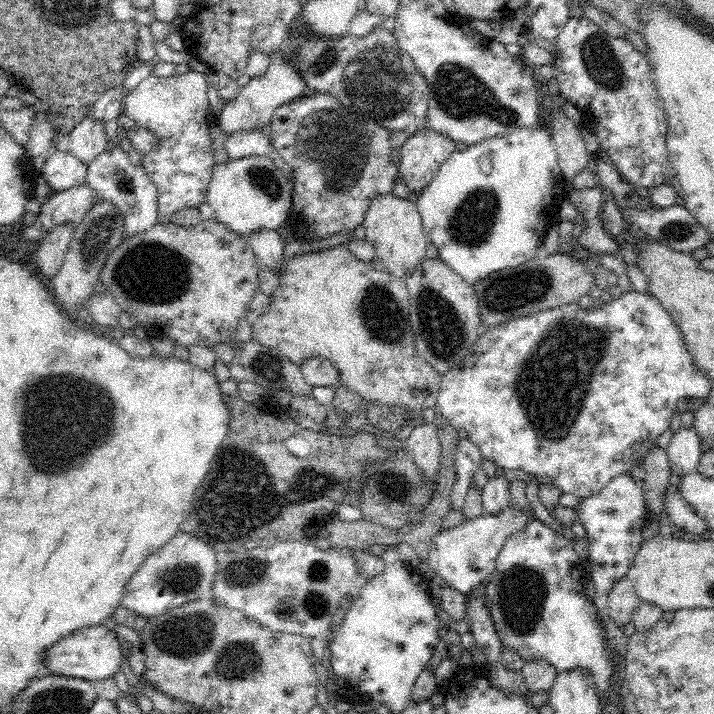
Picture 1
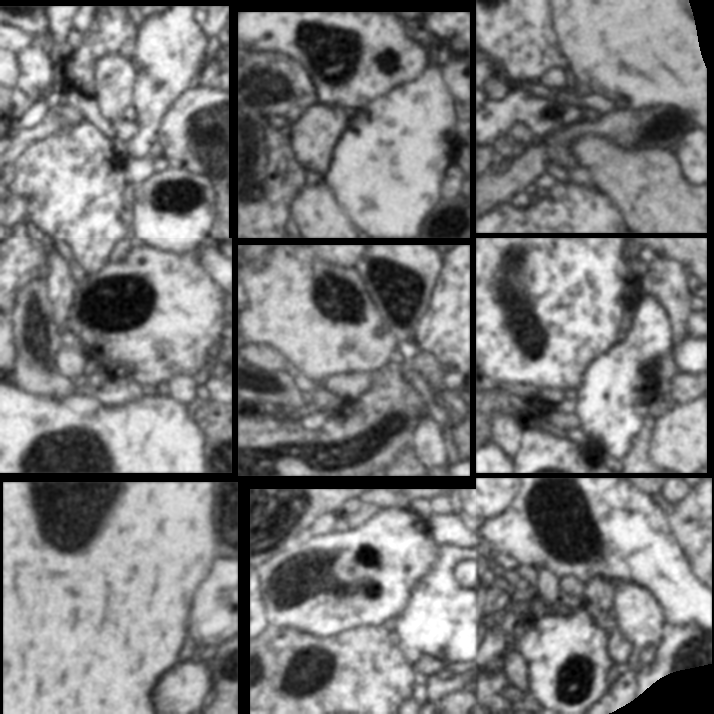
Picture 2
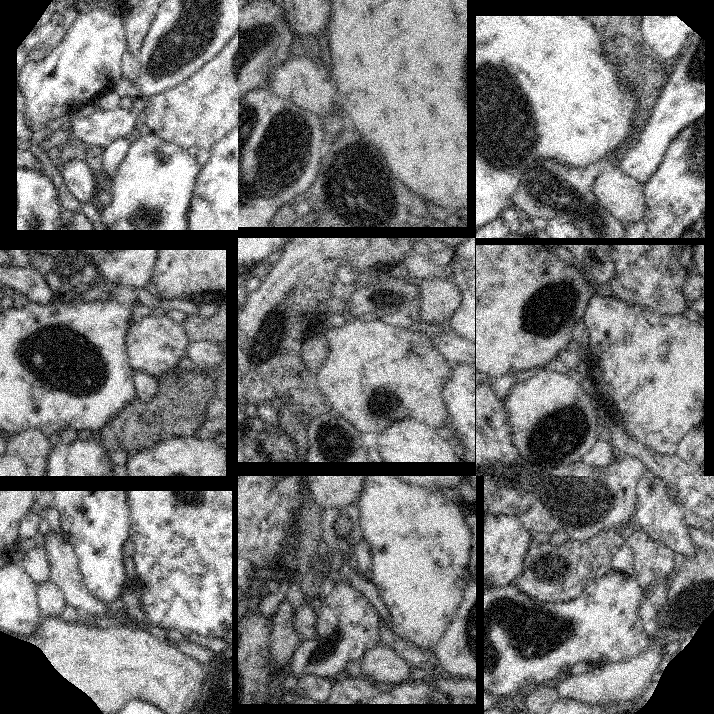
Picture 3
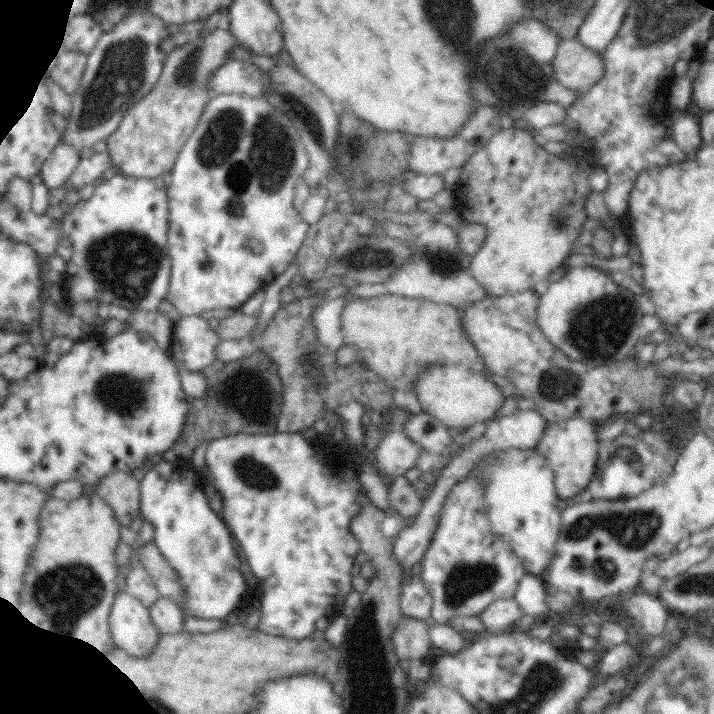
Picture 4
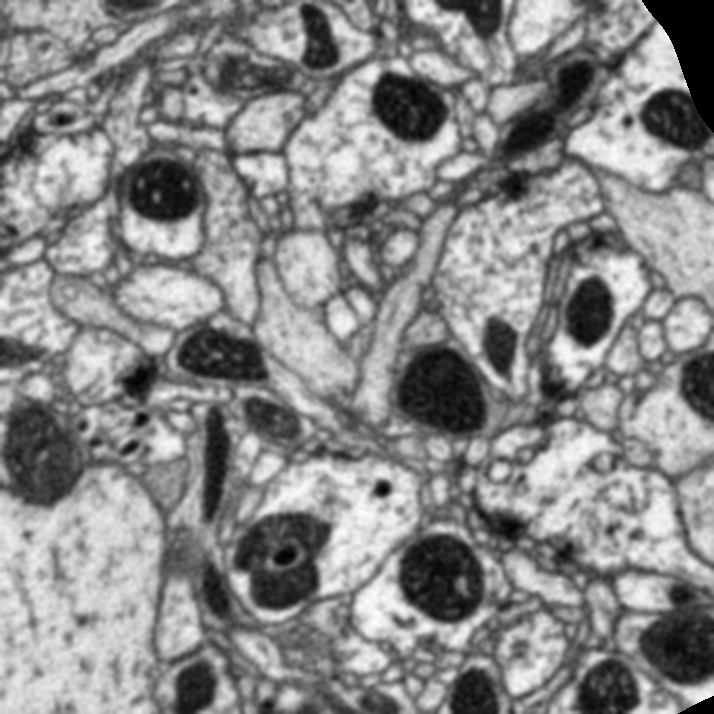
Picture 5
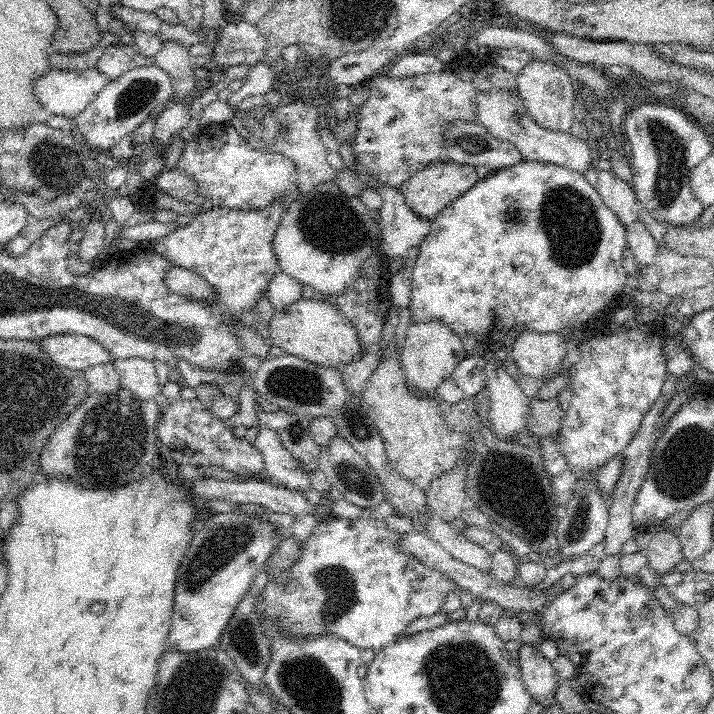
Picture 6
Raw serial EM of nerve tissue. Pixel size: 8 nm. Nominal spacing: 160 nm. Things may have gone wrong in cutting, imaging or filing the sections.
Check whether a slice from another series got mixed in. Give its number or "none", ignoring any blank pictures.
none

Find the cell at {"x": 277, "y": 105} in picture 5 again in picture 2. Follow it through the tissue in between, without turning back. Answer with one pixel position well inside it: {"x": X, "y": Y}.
{"x": 313, "y": 139}

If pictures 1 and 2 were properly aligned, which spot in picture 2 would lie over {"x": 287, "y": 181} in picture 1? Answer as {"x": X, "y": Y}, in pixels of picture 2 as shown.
{"x": 192, "y": 185}

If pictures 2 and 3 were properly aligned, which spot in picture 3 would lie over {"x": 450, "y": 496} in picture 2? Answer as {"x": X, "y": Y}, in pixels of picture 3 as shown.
{"x": 198, "y": 323}

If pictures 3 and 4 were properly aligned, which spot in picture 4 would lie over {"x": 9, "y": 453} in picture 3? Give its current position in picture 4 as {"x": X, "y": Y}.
{"x": 101, "y": 500}

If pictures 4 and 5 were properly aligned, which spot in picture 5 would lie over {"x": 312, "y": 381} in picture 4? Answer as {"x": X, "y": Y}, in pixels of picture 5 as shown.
{"x": 386, "y": 351}

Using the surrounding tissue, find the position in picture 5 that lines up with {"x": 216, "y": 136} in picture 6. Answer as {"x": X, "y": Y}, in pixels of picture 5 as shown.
{"x": 42, "y": 151}

